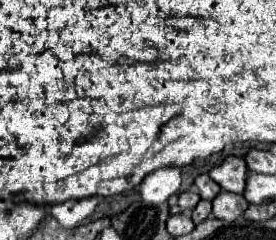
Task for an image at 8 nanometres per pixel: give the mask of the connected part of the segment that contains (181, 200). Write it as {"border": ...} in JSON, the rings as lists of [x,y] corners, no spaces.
{"border":[[[190,190],[180,192],[180,194],[178,194],[178,208],[180,208],[180,210],[192,210],[198,200],[200,200],[200,196],[198,196],[196,192],[190,192]]]}

